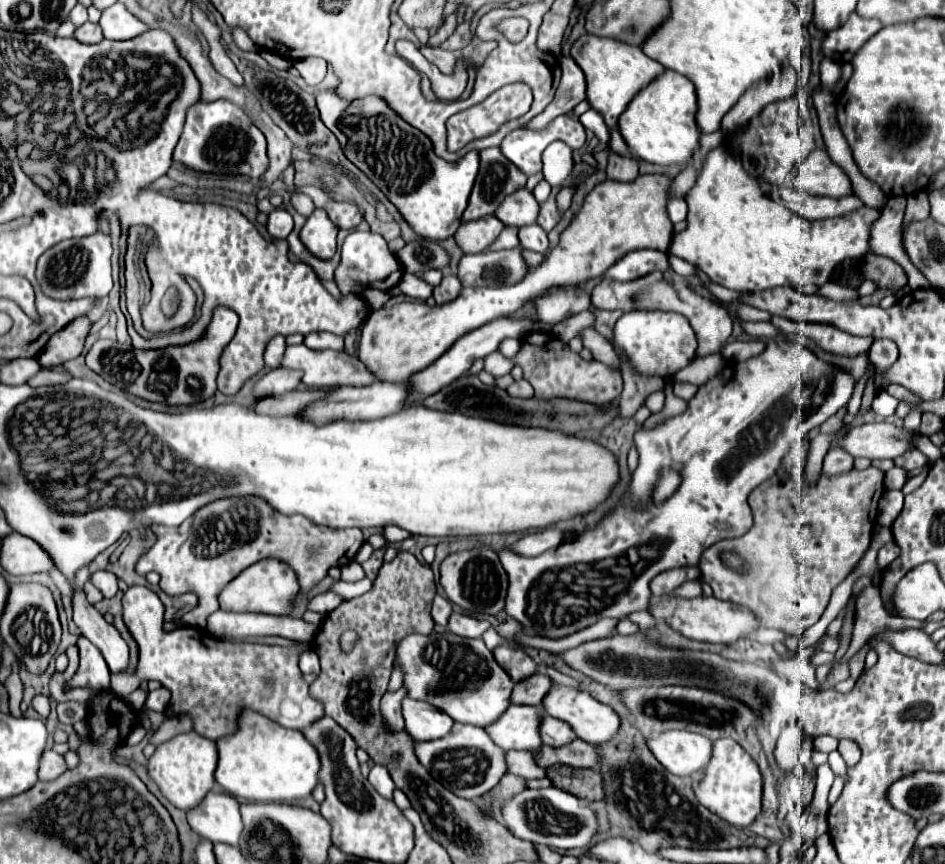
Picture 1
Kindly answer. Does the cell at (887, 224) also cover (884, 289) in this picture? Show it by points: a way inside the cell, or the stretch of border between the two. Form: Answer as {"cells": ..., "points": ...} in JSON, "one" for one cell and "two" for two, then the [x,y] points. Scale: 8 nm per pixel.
{"cells":"two","points":[[867,254],[889,257],[890,259],[896,261],[896,263],[899,263],[904,268],[904,271],[908,276],[908,284]]}

